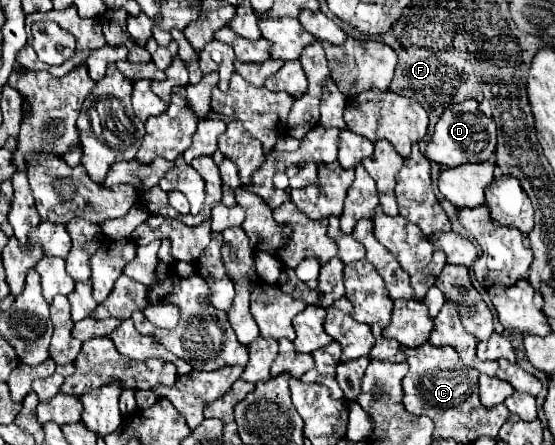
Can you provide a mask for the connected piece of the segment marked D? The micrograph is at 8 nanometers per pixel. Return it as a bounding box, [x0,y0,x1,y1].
[426,101,496,167]

